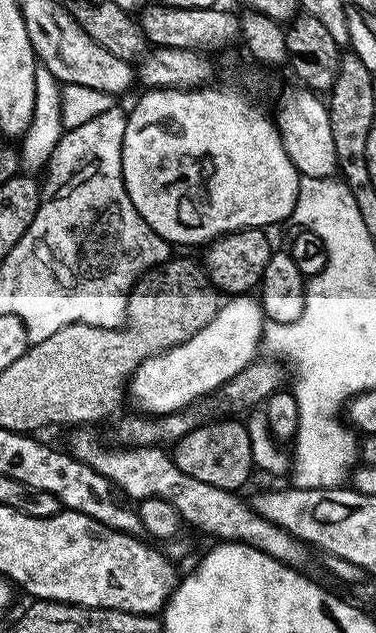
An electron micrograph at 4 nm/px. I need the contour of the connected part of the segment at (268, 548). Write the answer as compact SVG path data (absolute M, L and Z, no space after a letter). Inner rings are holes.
M83 435L77 436L69 446L70 452L77 460L91 466L96 473L107 478L126 498L131 497L130 500L138 501L153 497L167 499L179 511L182 522L207 535L217 537L213 539L255 547L256 550L261 550L298 571L306 570L310 565L312 555L314 556L310 546L291 536L286 529L263 519L254 512L246 500L244 502L239 498L241 496L236 492L214 487L184 474L164 448L160 446L116 448L104 449L101 444L92 443Z

